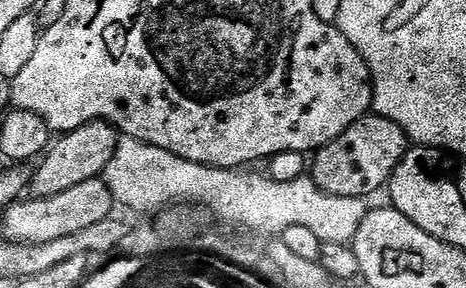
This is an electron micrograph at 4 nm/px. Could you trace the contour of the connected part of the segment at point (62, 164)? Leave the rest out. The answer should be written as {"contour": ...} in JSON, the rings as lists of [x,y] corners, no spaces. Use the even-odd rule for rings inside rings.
{"contour":[[[89,121],[76,127],[76,131],[63,133],[47,148],[41,158],[42,166],[30,174],[28,193],[30,197],[51,197],[76,183],[84,183],[93,177],[102,177],[120,140],[114,126],[105,121]]]}

